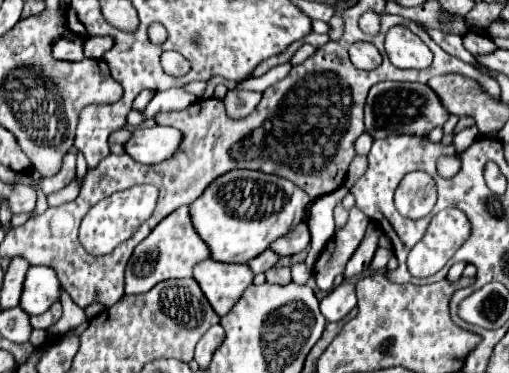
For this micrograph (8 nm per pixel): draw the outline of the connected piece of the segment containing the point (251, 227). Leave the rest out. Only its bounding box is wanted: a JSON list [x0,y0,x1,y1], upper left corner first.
[190,169,312,263]

